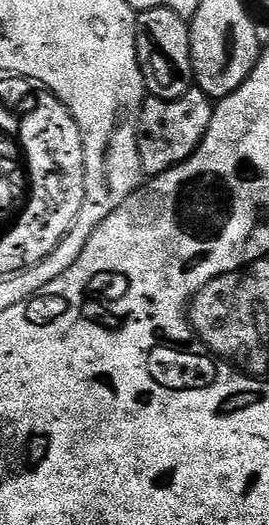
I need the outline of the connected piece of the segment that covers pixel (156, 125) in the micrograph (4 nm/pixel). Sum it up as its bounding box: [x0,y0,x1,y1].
[139,88,214,176]

